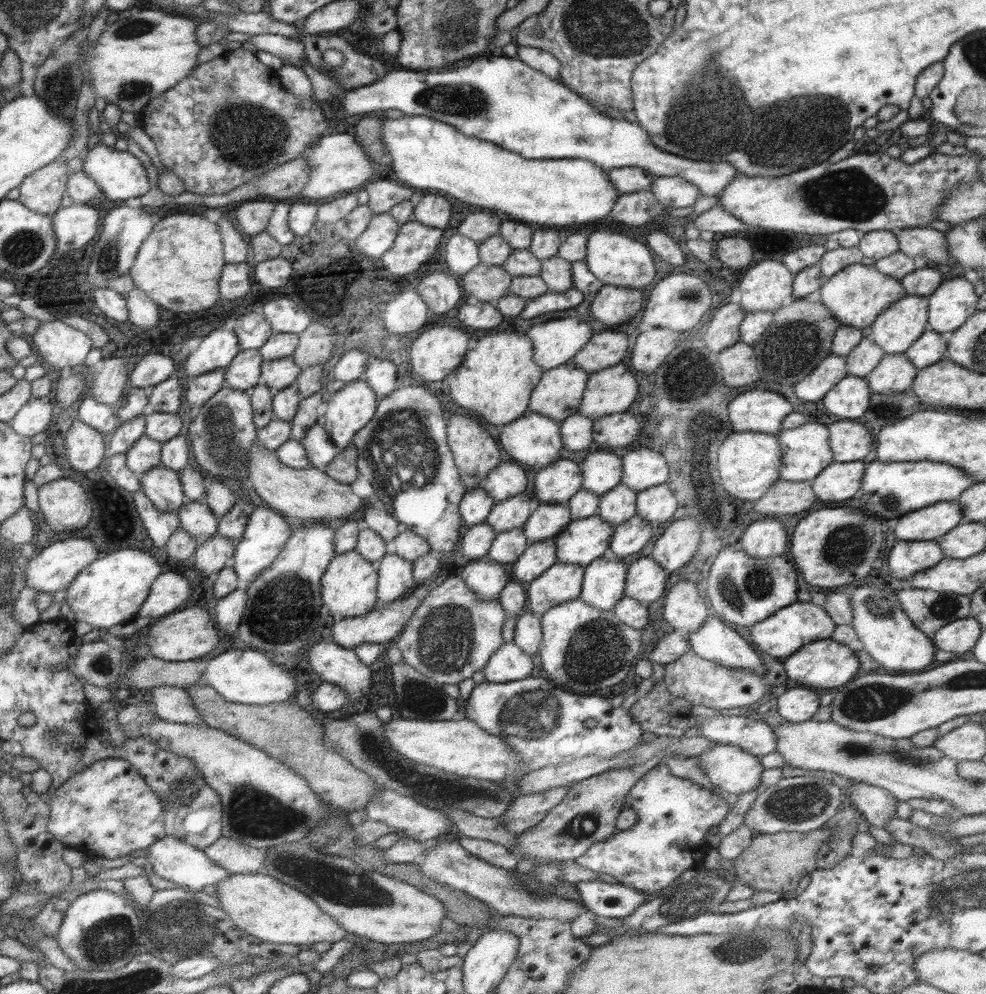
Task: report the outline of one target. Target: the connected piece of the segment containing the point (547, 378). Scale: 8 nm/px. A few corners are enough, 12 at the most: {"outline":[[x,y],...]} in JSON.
{"outline":[[573,361],[543,371],[529,410],[579,412],[589,374]]}

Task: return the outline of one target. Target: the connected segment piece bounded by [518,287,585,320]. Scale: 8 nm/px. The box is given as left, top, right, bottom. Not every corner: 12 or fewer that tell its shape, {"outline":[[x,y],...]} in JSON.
{"outline":[[574,287],[528,300],[518,318],[574,308],[584,300]]}

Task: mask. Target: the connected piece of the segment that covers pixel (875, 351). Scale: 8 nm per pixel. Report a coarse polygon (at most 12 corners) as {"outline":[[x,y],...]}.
{"outline":[[871,335],[845,358],[848,375],[866,378],[885,352]]}

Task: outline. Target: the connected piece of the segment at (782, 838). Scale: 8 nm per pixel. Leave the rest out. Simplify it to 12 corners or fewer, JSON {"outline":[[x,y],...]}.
{"outline":[[832,832],[756,836],[733,861],[741,884],[786,893],[818,868]]}

